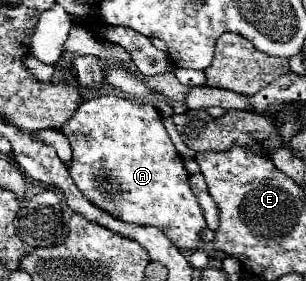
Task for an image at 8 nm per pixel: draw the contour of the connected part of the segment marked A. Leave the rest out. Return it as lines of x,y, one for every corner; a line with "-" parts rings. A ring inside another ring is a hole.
103,94
95,100
83,102
71,122
59,130
65,134
73,150
69,174
89,202
123,222
159,228
179,250
199,250
203,246
203,230
207,230
203,208
191,190
183,158
177,154
157,108
137,100

